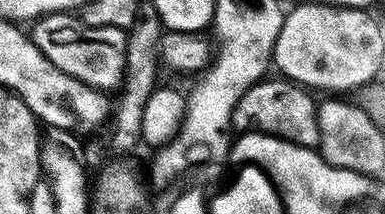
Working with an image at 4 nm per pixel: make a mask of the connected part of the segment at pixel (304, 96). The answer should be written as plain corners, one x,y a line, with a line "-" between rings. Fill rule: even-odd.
288,80
256,82
233,109
232,129
237,132
256,132
270,134
288,142
310,148
319,147
318,103
313,102
314,95
306,87

